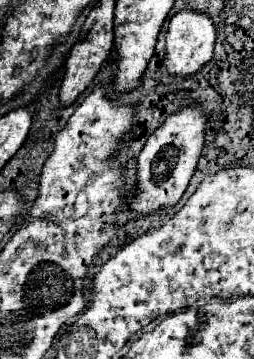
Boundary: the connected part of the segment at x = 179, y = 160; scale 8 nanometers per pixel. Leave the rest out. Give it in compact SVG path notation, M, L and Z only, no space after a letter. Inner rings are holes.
M184 108L172 114L160 130L156 130L144 144L136 164L136 186L128 202L128 208L136 216L150 216L162 208L172 208L180 202L188 182L196 170L198 156L204 148L204 116L198 108Z

